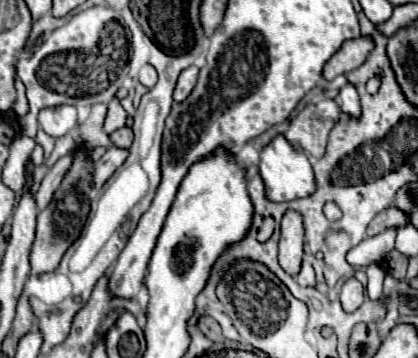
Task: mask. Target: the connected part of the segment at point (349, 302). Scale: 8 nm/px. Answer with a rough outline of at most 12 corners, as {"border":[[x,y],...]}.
{"border":[[358,279],[344,281],[340,303],[356,311],[364,303],[364,287]]}

